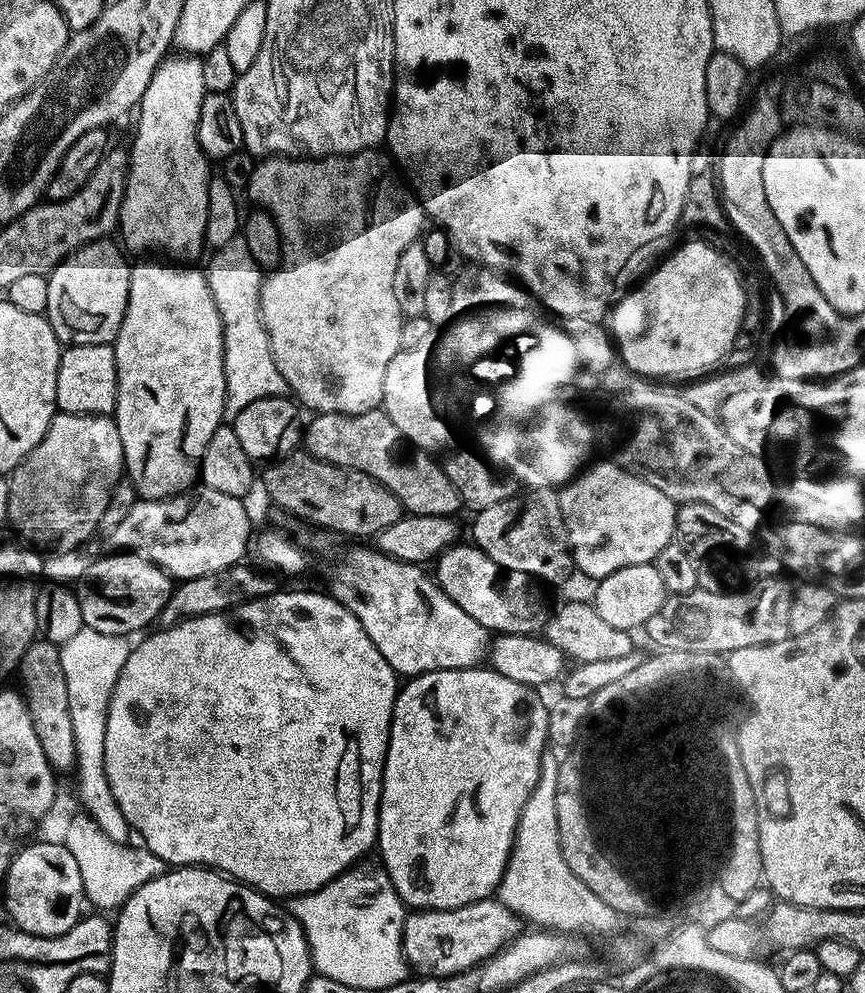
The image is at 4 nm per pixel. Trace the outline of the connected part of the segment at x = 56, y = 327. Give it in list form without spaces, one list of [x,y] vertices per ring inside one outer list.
[[[111,239],[96,240],[85,244],[77,252],[67,256],[63,262],[47,273],[50,286],[47,317],[52,324],[54,334],[65,345],[69,344],[112,344],[118,330],[122,326],[122,318],[126,314],[126,302],[130,290],[130,274],[132,264],[129,257],[122,251],[119,243],[111,244]]]

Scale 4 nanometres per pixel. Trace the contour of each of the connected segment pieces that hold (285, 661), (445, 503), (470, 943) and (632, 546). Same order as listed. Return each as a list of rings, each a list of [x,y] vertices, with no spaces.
[[[277,590],[260,600],[250,600],[247,604],[231,609],[229,612],[215,612],[205,616],[191,616],[188,620],[181,620],[178,624],[169,624],[159,629],[153,636],[145,638],[141,644],[133,647],[130,658],[126,658],[126,666],[122,666],[122,674],[118,674],[118,682],[114,686],[114,694],[110,698],[108,717],[106,718],[106,742],[104,743],[104,769],[110,790],[114,794],[114,802],[122,810],[122,814],[128,820],[128,827],[133,833],[140,832],[143,847],[149,848],[158,858],[164,860],[168,866],[203,866],[213,869],[231,879],[239,880],[241,884],[264,893],[269,898],[291,898],[294,896],[305,896],[322,886],[326,886],[334,878],[338,878],[351,868],[353,864],[363,861],[373,851],[376,844],[376,831],[378,830],[378,814],[380,813],[380,791],[384,781],[384,756],[388,752],[388,735],[392,725],[392,711],[398,691],[397,672],[389,666],[386,658],[374,646],[370,634],[362,626],[346,606],[342,606],[331,594],[324,596],[320,592],[283,592]]]
[[[383,410],[357,416],[322,412],[311,418],[306,424],[306,448],[319,460],[370,474],[400,499],[405,513],[413,516],[452,516],[461,511],[458,490],[445,476],[443,467],[435,464],[429,453],[409,444]]]
[[[498,898],[479,900],[450,910],[412,910],[404,918],[404,958],[409,969],[421,977],[453,976],[498,954],[521,935],[521,932],[520,917]]]
[[[614,462],[607,463],[581,471],[571,483],[559,489],[560,509],[568,531],[568,544],[572,548],[573,565],[579,571],[581,568],[592,582],[605,580],[614,574],[614,570],[622,570],[626,566],[653,563],[656,555],[667,544],[673,543],[676,534],[676,501],[662,494],[658,486],[650,486],[650,482],[638,478],[633,472],[627,472]]]

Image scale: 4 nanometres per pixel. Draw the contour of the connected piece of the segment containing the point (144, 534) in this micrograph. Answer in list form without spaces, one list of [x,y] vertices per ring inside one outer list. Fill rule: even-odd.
[[[202,482],[165,500],[137,499],[130,514],[126,514],[126,518],[122,518],[122,522],[118,522],[118,526],[107,533],[109,549],[135,550],[146,554],[176,582],[202,578],[202,574],[214,574],[218,570],[232,568],[249,555],[250,541],[254,536],[252,520],[244,503],[241,497],[222,494],[222,490],[210,490],[210,486]]]

